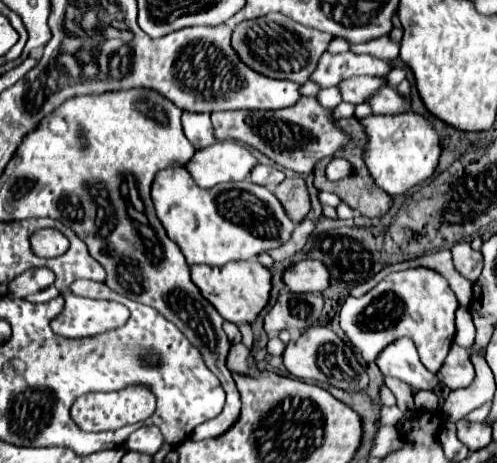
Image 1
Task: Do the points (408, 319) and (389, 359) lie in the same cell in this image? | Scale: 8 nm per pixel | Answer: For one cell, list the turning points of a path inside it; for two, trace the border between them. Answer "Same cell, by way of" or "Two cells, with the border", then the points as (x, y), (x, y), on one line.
Two cells, with the border (375, 362), (378, 356), (385, 350), (385, 347), (388, 347), (392, 342), (396, 342), (396, 340), (400, 340), (400, 338), (412, 340), (420, 360)

